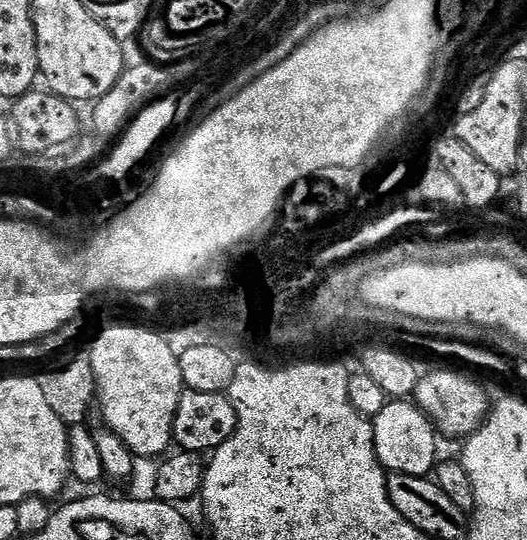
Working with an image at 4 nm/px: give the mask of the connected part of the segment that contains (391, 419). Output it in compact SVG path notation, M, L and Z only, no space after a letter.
M390 400L372 418L374 451L382 469L392 474L427 477L436 463L436 446L440 437L433 422L410 400Z

